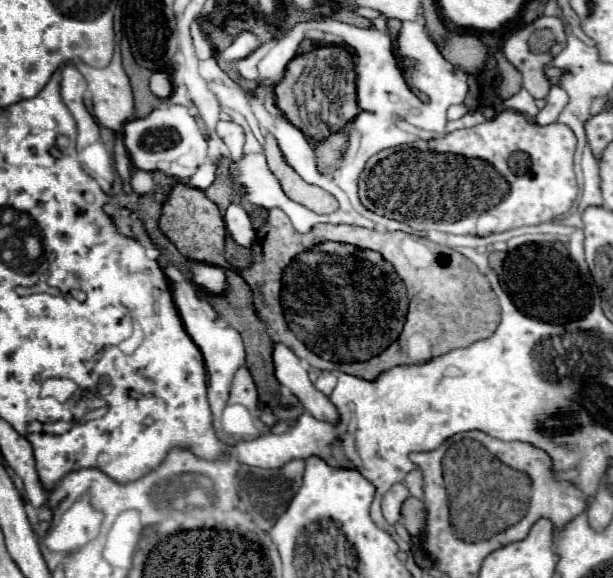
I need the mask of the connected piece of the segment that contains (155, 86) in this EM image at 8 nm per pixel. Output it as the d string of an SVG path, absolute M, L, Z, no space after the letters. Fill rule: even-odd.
M162 69L152 73L150 77L150 91L158 97L158 99L168 99L174 91L172 87L172 77L170 77L170 69Z

